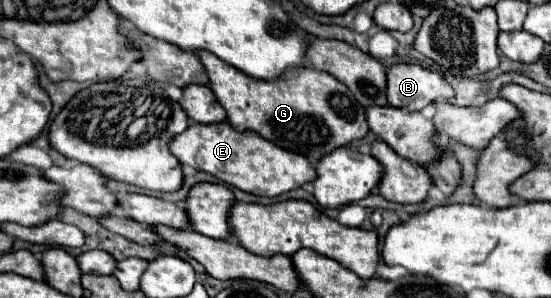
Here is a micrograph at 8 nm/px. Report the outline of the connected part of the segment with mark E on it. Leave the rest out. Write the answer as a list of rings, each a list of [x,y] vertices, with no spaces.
[[[227,121],[217,125],[193,123],[187,131],[177,135],[177,139],[173,139],[171,151],[183,165],[211,173],[223,183],[259,197],[279,197],[281,193],[297,189],[317,177],[315,167],[303,155],[285,151],[257,133],[239,133]]]

